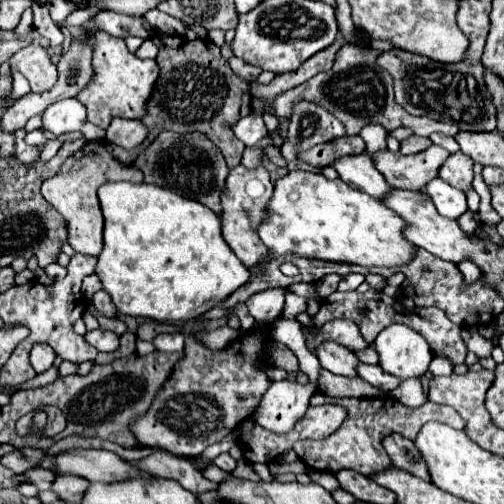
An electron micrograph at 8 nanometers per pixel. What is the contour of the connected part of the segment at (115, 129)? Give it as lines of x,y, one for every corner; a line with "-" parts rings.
116,117
112,119
110,127
106,129
106,141
124,147
124,149
134,149
146,139
146,127
140,121
132,119
122,119

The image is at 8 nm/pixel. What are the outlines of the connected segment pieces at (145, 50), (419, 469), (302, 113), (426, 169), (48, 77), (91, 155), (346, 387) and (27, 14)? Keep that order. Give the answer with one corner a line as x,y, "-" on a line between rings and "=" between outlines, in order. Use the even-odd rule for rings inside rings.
146,39
146,41
140,45
140,49
136,51
136,55
142,57
142,59
154,59
154,57
158,55
158,47
156,47
150,39
=
388,435
382,439
382,445
388,453
388,457
392,459
392,463
400,469
408,469
412,475
424,479
424,481
430,481
430,475
428,475
428,469
426,469
426,463
424,459
420,457
420,453
416,451
414,443
402,435
=
300,101
290,117
288,135
280,151
286,161
298,161
300,153
344,133
344,125
334,115
328,115
328,111
322,111
322,107
316,107
314,103
=
430,145
428,151
416,153
416,155
400,155
384,151
380,155
374,155
376,169
384,175
386,183
390,183
394,189
422,189
428,181
438,177
440,165
450,157
450,153
442,147
=
30,43
20,49
8,59
8,63
12,71
18,71
28,79
34,93
44,93
58,81
58,67
52,63
48,51
38,43
=
88,141
76,155
68,157
62,171
42,183
44,199
64,217
68,227
68,243
78,253
98,255
102,251
102,227
104,217
98,203
98,187
110,181
132,181
142,183
142,173
136,167
118,163
106,149
102,141
=
320,371
320,391
334,397
384,397
380,389
364,383
364,379
348,379
328,371
=
31,8
26,9
23,14
20,23
15,28
15,32
18,35
23,35
28,33
33,26
33,12

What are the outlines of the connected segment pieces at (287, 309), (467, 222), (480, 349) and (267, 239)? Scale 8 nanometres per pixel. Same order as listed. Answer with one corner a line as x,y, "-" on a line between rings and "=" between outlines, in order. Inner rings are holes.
288,291
286,293
286,305
284,305
282,317
284,319
296,319
296,315
302,313
302,311
306,311
306,299
=
466,211
466,213
464,213
462,217
458,217
456,221
458,221
458,225
460,225
460,229
462,229
464,233
474,233
476,227
480,225
478,217
476,217
472,211
=
464,327
461,331
461,337
464,339
468,351
474,352
480,358
491,356
494,347
493,341
482,337
477,327
=
290,171
274,183
266,217
258,227
258,237
266,245
266,257
250,267
254,277
264,277
266,265
290,253
308,259
358,263
364,267
400,267
414,255
414,245
402,235
404,221
378,199
348,187
342,179
330,181
318,171

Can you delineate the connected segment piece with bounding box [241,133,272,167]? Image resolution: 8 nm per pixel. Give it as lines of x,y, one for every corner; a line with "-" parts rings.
270,133
256,147
247,147
244,150
241,163
246,165
246,167
257,167
262,161
263,149
268,147
268,145
272,145
272,135

